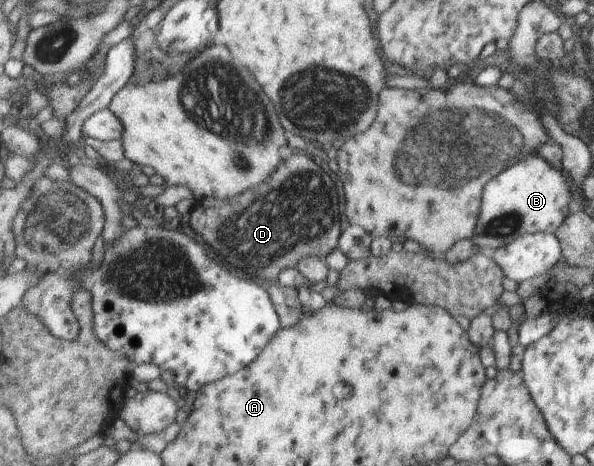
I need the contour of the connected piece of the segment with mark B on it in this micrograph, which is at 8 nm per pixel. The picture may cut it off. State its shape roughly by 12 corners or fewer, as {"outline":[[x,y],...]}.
{"outline":[[538,154],[484,189],[476,248],[555,234],[570,176]]}

